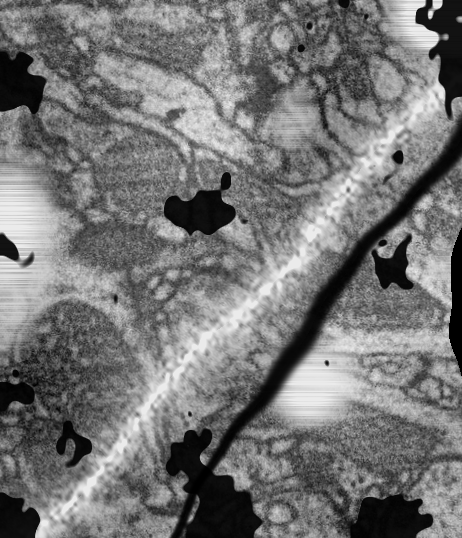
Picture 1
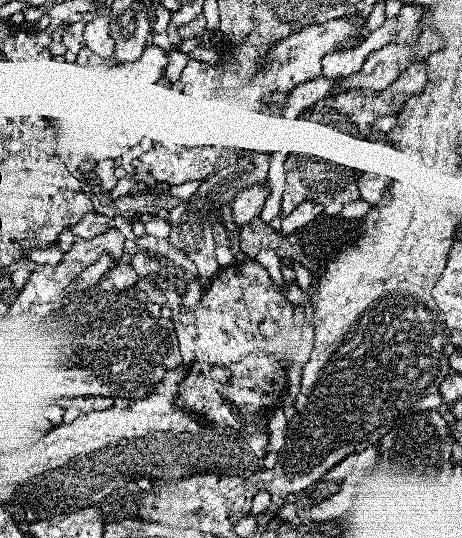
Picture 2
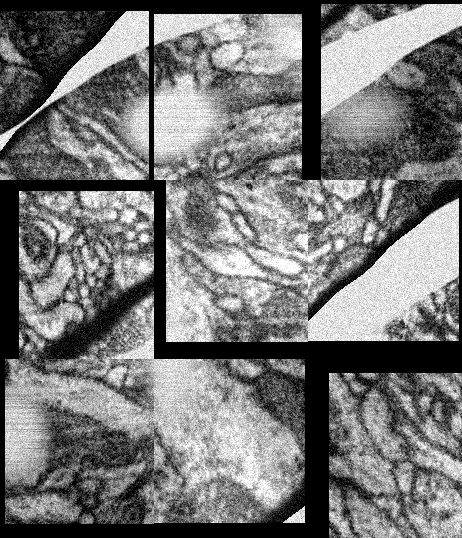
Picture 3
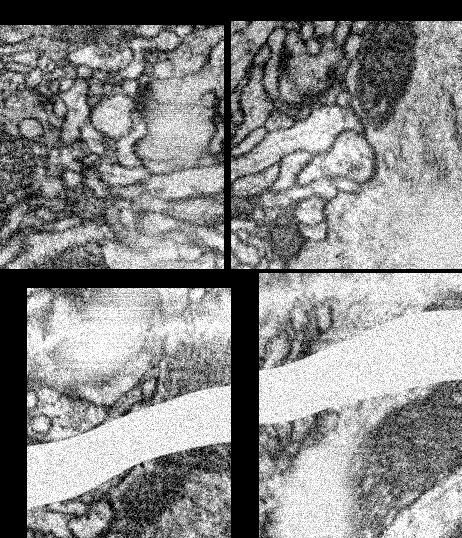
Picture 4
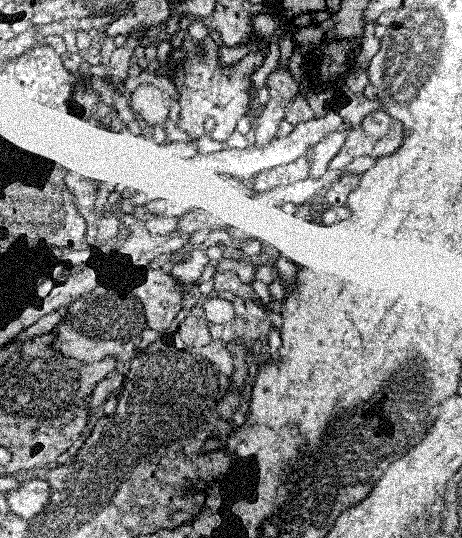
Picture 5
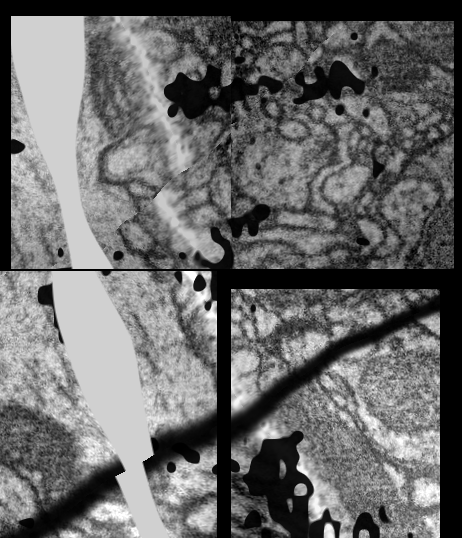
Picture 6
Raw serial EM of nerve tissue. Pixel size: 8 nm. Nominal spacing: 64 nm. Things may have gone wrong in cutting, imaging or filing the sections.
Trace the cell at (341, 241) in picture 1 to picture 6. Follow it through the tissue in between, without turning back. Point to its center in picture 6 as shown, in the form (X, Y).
(305, 351)

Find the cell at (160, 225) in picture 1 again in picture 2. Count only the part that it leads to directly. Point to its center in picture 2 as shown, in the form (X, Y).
(305, 213)

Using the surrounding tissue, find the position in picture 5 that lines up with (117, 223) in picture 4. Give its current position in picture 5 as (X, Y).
(142, 245)

